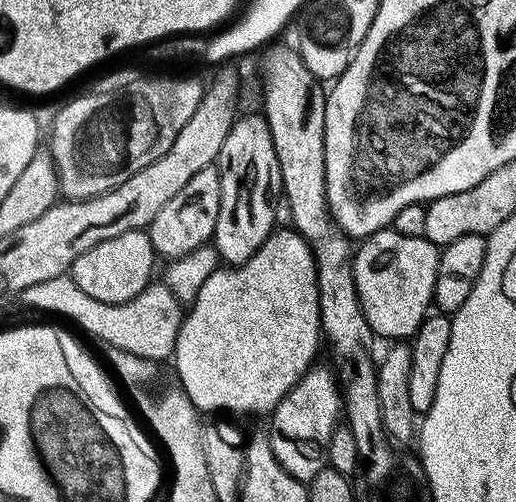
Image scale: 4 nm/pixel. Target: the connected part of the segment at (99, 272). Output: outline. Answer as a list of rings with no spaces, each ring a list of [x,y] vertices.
[[[149,231],[125,232],[92,246],[92,250],[84,250],[84,254],[80,254],[80,258],[76,258],[70,267],[68,275],[76,282],[76,286],[80,286],[80,290],[84,290],[84,294],[96,298],[96,302],[119,304],[136,298],[136,294],[152,283],[153,276],[150,275],[154,272],[154,260],[156,253]]]

